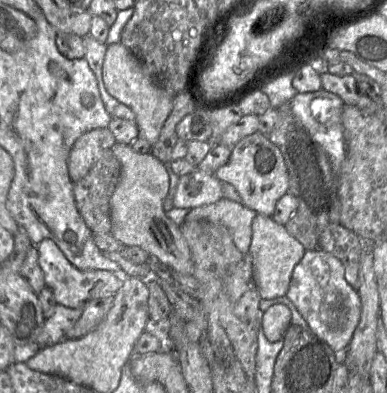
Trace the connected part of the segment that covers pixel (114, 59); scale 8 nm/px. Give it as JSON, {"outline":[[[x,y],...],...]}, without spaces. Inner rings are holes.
{"outline":[[[120,42],[107,45],[103,63],[103,80],[109,94],[129,107],[135,114],[139,137],[152,147],[173,109],[174,96],[158,84],[142,63]]]}

